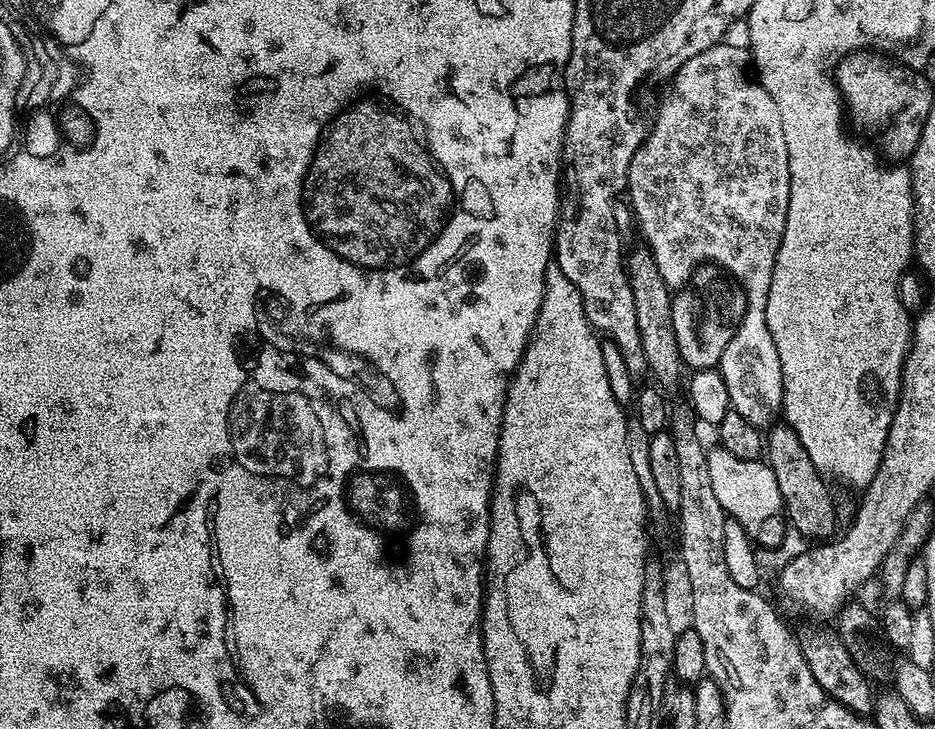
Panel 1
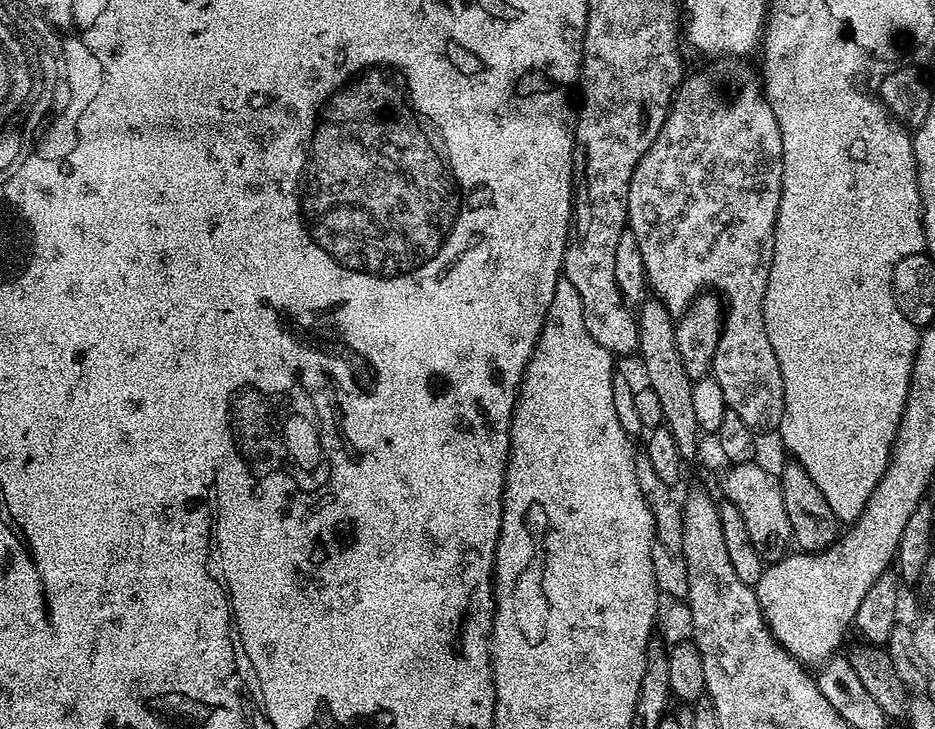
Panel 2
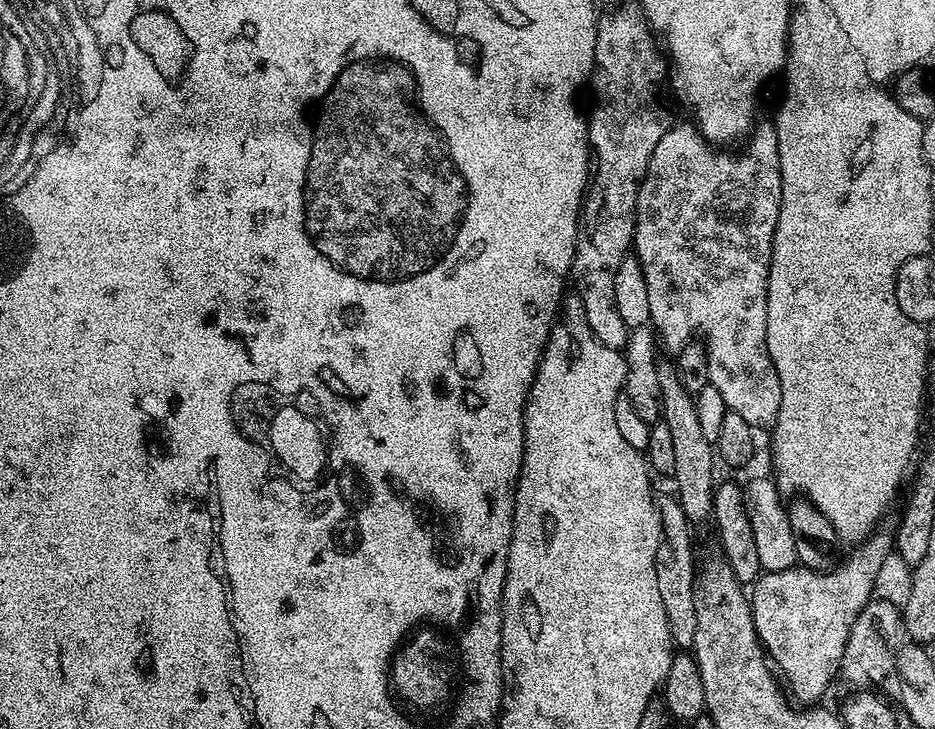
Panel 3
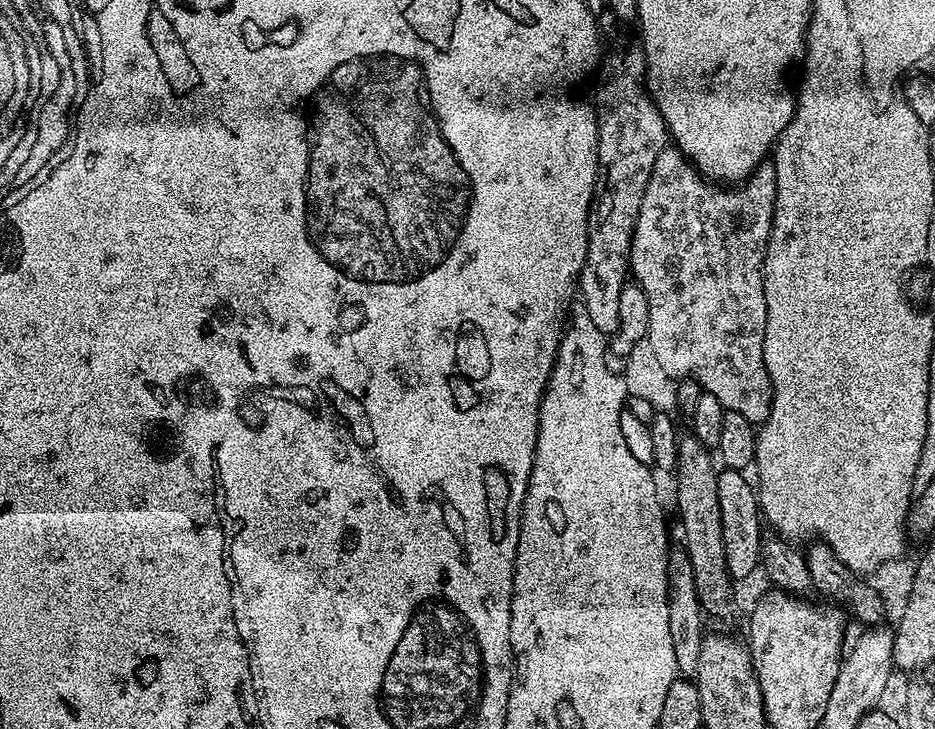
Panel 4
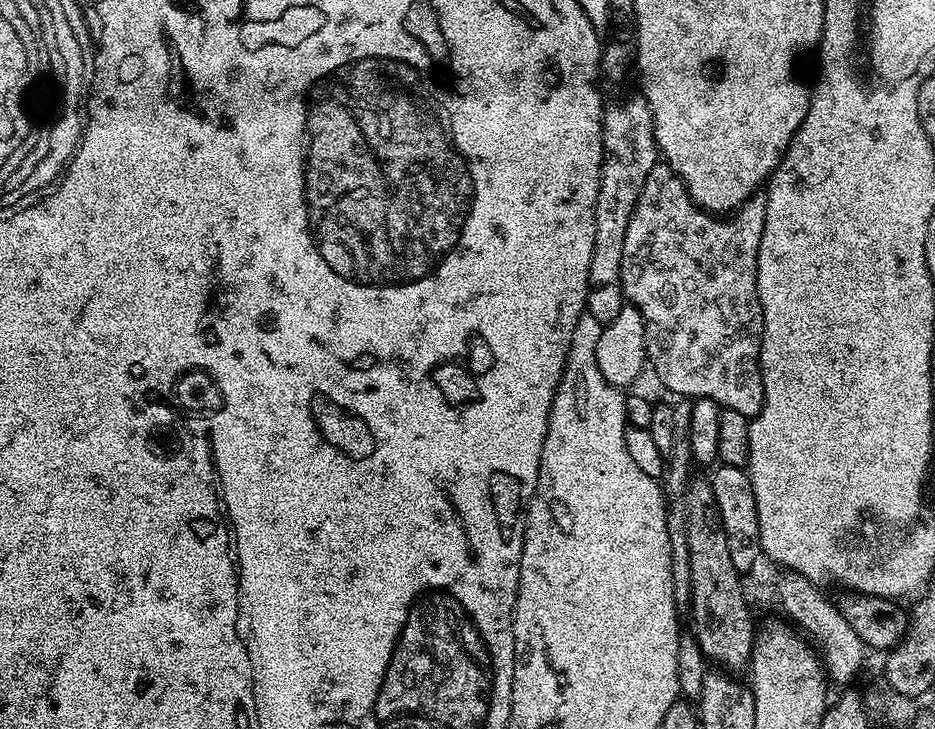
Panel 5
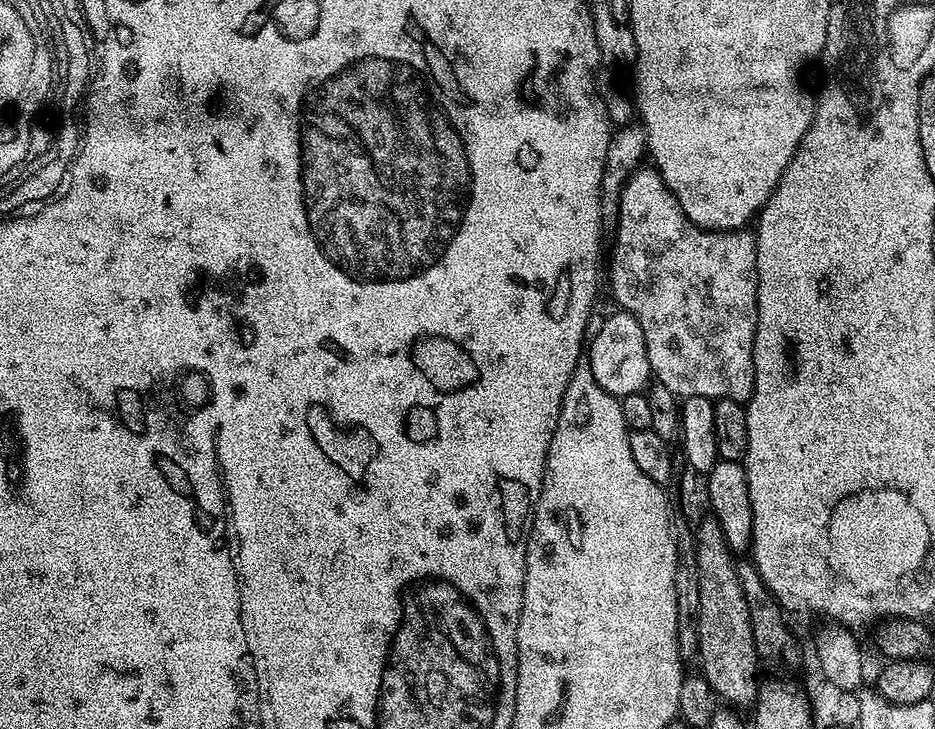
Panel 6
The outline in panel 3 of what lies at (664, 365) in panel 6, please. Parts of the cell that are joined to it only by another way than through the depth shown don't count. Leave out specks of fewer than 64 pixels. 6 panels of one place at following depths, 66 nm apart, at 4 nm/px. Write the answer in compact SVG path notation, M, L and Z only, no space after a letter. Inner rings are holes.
M685 122L685 124L680 124L680 125L678 125L678 126L677 126L677 128L676 128L676 125L675 125L675 126L672 126L672 127L669 127L669 129L668 129L668 132L667 132L667 133L666 133L666 134L662 134L662 142L658 142L658 146L654 146L654 154L650 154L650 166L649 166L649 167L648 167L648 169L647 169L647 170L646 170L646 174L645 174L645 175L644 175L644 180L643 180L643 181L642 181L642 183L640 183L640 189L639 189L639 190L638 190L638 202L637 202L637 203L636 203L636 234L635 234L635 237L634 237L634 255L635 255L635 256L636 256L636 258L637 258L637 260L638 260L638 262L639 262L639 263L640 263L640 264L641 264L641 268L642 268L642 273L644 273L644 275L645 275L645 280L646 280L646 287L647 287L647 293L648 293L648 294L649 294L649 302L650 302L650 316L649 316L649 318L650 318L650 323L651 323L651 325L652 325L652 326L653 326L653 327L654 327L654 329L655 329L655 335L656 335L656 336L657 336L657 337L658 337L658 340L659 340L659 343L660 343L660 344L661 344L661 345L662 345L662 348L663 348L663 343L664 343L664 348L665 348L665 350L666 350L666 351L668 351L668 352L671 352L671 354L677 354L677 353L680 353L680 352L681 352L681 351L682 351L682 350L683 350L683 348L684 348L684 347L686 347L686 346L688 346L688 345L689 345L689 344L691 344L691 343L693 343L693 341L695 341L695 340L696 340L696 339L697 339L697 337L698 337L698 336L696 336L696 335L700 335L700 336L704 336L704 338L702 338L702 344L703 344L703 346L704 346L704 348L706 348L706 349L707 349L707 366L708 366L708 370L709 370L709 378L708 378L708 382L709 382L709 384L712 384L712 385L713 385L713 386L714 386L714 390L718 390L718 394L722 394L722 402L726 402L726 406L727 406L727 407L728 407L728 411L729 411L729 412L733 412L733 413L734 413L734 414L739 414L739 416L740 416L740 417L742 417L742 419L743 419L743 420L745 420L745 421L746 421L746 422L750 422L750 426L751 426L751 427L752 427L752 429L753 429L753 430L761 430L761 429L760 429L760 428L764 428L764 430L768 430L768 429L771 429L771 427L772 427L772 425L773 425L773 424L775 424L775 422L776 422L776 419L777 419L777 418L778 418L778 406L782 406L782 382L778 382L778 370L774 370L774 362L770 362L770 354L769 354L769 353L768 353L768 351L767 351L767 350L766 350L766 310L767 310L767 309L768 309L768 275L769 275L769 274L770 274L770 262L771 262L771 261L772 261L772 243L773 243L773 242L774 242L774 230L775 230L775 229L776 229L776 227L777 227L777 226L778 226L778 214L779 214L779 213L780 213L780 203L781 203L781 202L782 202L782 162L781 162L781 161L780 161L780 155L779 155L779 154L778 154L778 134L777 134L777 133L776 133L776 126L775 126L775 123L772 123L772 122L768 122L768 124L760 124L760 125L759 125L759 124L760 124L760 123L757 123L757 124L756 124L756 125L755 125L755 127L753 127L753 128L752 128L752 129L751 129L751 132L750 132L750 135L749 135L749 136L748 136L748 137L747 137L747 140L748 140L748 139L749 139L749 140L748 140L748 145L746 145L746 146L745 146L745 148L744 148L744 149L742 149L742 150L741 150L741 152L740 152L740 153L738 153L738 154L737 154L737 156L735 156L735 154L734 154L734 153L732 153L732 152L728 152L728 151L732 151L732 150L721 150L721 149L720 149L720 148L719 148L719 147L716 147L716 146L713 146L713 145L711 145L711 144L709 144L709 143L708 143L708 141L707 141L707 140L705 140L705 139L704 139L704 135L702 135L702 133L700 133L700 130L699 130L699 128L697 128L697 127L696 127L696 125L695 125L695 124L693 124L693 123L691 123L691 122Z

